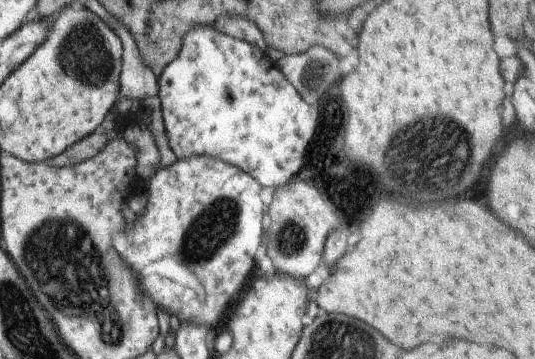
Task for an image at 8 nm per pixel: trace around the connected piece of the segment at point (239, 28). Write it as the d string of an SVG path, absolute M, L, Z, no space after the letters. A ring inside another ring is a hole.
M224 16L218 18L213 27L221 34L233 37L234 39L250 42L267 54L267 43L265 42L262 32L253 21L247 20L242 16Z

